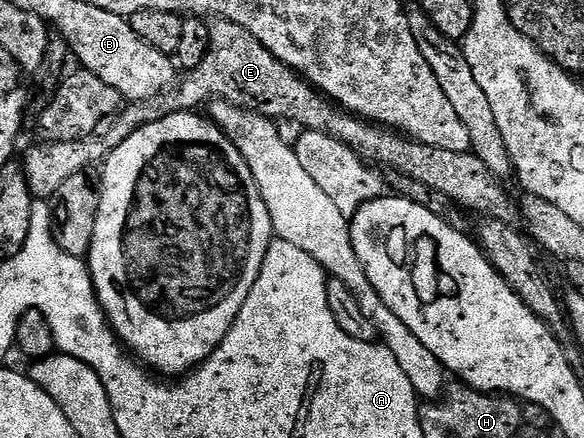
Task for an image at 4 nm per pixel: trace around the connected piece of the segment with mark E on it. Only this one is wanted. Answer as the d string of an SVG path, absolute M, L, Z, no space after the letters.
M215 19L212 22L212 25L209 25L207 54L201 63L201 67L184 72L181 79L176 80L175 84L168 87L168 89L162 89L153 99L130 102L115 117L115 126L108 133L88 135L81 141L44 140L43 145L33 146L24 157L21 157L25 179L29 183L29 191L32 197L36 199L42 199L42 197L47 197L47 199L55 198L57 191L61 191L63 184L73 175L88 172L92 167L102 166L107 156L113 151L117 151L117 147L121 147L121 143L125 143L125 139L129 139L129 135L133 135L133 131L137 131L149 123L157 123L162 117L168 117L174 113L190 113L198 110L200 108L198 105L203 103L205 105L212 99L222 99L234 101L235 104L244 107L253 106L255 112L262 113L263 116L272 118L276 122L292 121L293 124L300 125L298 127L300 130L317 131L321 135L329 135L333 139L345 143L356 153L368 158L373 157L377 161L375 163L384 170L391 169L392 174L409 175L413 179L417 179L418 182L425 183L433 193L439 193L441 196L447 197L464 210L472 211L471 209L473 209L479 213L478 215L492 217L498 221L510 222L512 220L511 216L515 213L515 201L511 198L510 191L503 186L506 184L485 163L481 163L481 159L475 153L470 151L465 153L445 151L445 147L426 145L390 127L384 127L356 114L348 113L346 109L336 105L330 97L320 93L303 74L296 73L288 65L281 63L281 59L277 59L277 55L273 55L273 51L265 48L261 43L261 39L253 39L253 35L249 35L249 31L245 31L245 27L222 19Z

